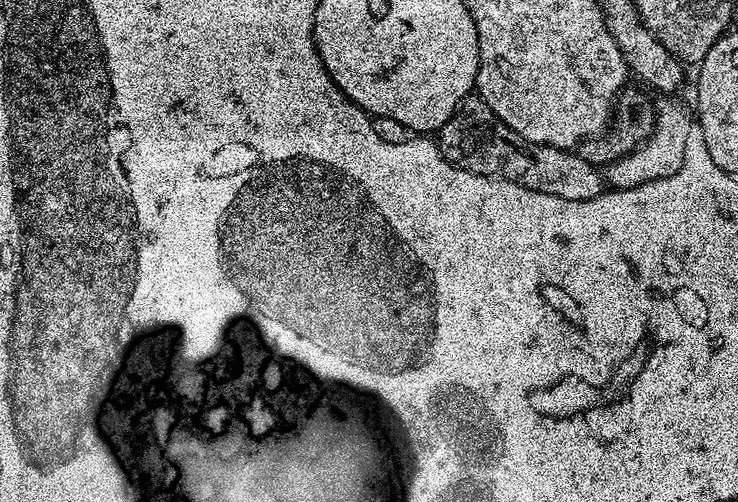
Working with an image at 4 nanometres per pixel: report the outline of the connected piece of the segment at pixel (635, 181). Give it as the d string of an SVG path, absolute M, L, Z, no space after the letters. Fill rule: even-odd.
M680 98L661 99L664 101L656 104L656 125L651 134L633 152L603 169L602 175L613 189L642 186L646 182L678 174L678 169L682 167L682 157L686 154L686 138L690 134L694 116L689 105L687 108L682 101L676 99Z

